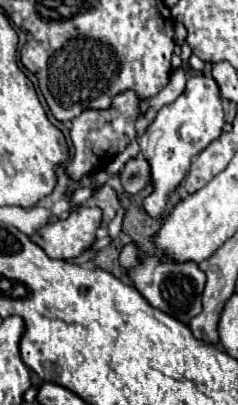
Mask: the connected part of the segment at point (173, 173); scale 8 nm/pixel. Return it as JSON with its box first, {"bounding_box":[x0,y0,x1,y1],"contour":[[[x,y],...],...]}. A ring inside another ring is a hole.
{"bounding_box":[140,76,222,216],"contour":[[[190,76],[184,92],[172,104],[166,104],[158,110],[154,122],[140,138],[140,148],[144,158],[152,166],[154,180],[154,192],[144,200],[144,210],[150,216],[162,214],[164,206],[168,204],[168,194],[180,186],[184,174],[192,164],[192,158],[198,156],[200,150],[204,150],[212,140],[216,140],[222,134],[222,126],[222,98],[220,88],[212,76]]]}

